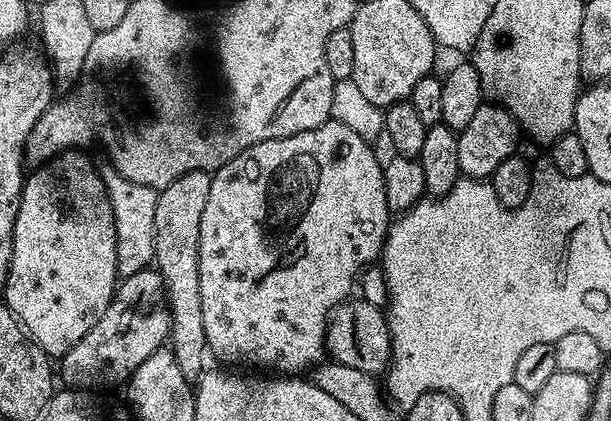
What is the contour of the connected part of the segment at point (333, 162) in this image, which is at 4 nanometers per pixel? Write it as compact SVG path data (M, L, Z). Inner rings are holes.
M331 119L324 122L320 127L316 127L312 131L304 131L300 135L292 135L284 139L268 139L264 143L256 143L252 147L248 147L248 151L240 151L240 155L236 155L236 159L232 159L228 163L224 163L224 167L213 170L210 186L208 187L208 203L204 203L204 215L200 219L200 311L204 311L204 335L206 336L209 352L213 356L215 353L222 361L247 361L250 365L263 365L266 368L263 370L277 371L282 375L305 374L307 371L314 369L323 360L324 354L327 352L326 323L330 314L353 294L350 292L355 292L356 278L359 276L360 271L381 258L386 233L392 224L392 214L388 207L388 199L384 195L383 162L381 160L378 161L377 155L374 154L374 147L371 142L365 141L360 135L356 135L356 131L352 131L352 127Z

